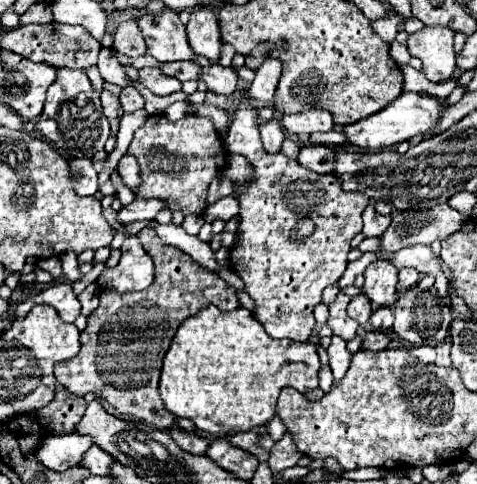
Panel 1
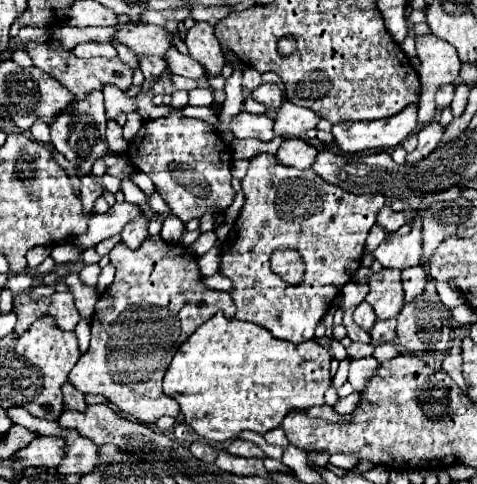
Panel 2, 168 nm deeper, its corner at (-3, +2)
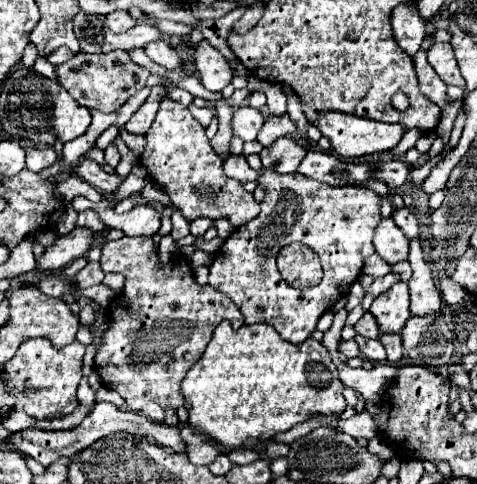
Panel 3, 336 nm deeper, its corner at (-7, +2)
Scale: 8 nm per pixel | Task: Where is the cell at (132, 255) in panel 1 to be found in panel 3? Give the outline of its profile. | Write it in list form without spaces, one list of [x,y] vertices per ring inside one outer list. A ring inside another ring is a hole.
[[[104,198],[98,204],[86,208],[96,210],[106,226],[120,228],[126,236],[154,236],[160,230],[160,214],[148,204],[140,204],[124,214],[114,214],[108,208],[108,200]]]

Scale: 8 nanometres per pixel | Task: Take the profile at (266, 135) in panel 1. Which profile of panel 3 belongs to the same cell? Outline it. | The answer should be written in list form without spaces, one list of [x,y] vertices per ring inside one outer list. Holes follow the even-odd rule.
[[[242,106],[242,108],[234,110],[232,130],[234,130],[234,136],[242,138],[244,142],[256,140],[258,130],[262,128],[262,124],[264,124],[264,116],[258,110],[248,108],[248,106]]]

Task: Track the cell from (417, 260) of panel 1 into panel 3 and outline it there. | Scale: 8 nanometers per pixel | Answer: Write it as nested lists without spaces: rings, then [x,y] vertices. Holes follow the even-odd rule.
[[[392,218],[380,220],[380,224],[376,226],[376,232],[374,232],[374,248],[384,260],[388,260],[390,264],[408,260],[408,250],[410,250],[408,244],[410,244],[410,240],[394,224]]]

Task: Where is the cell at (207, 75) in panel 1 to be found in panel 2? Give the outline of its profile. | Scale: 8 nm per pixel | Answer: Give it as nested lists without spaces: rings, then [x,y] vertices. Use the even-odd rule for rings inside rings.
[[[176,48],[168,50],[168,54],[166,54],[166,64],[168,64],[168,68],[172,70],[172,74],[180,74],[180,76],[194,78],[194,80],[208,78],[208,72],[204,70],[202,64],[196,64],[196,60],[192,60],[192,56],[180,54]]]

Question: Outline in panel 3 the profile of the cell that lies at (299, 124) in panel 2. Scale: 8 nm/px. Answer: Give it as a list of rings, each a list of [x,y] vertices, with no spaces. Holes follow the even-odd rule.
[[[268,116],[264,120],[264,128],[260,130],[260,136],[256,138],[262,146],[270,146],[276,138],[288,136],[296,132],[296,124],[290,120],[290,116]]]

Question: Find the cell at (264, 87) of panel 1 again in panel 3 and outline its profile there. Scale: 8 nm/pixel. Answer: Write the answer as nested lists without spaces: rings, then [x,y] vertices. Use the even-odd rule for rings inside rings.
[[[262,84],[260,90],[268,96],[268,112],[272,116],[284,116],[286,114],[286,96],[280,90],[280,84]]]

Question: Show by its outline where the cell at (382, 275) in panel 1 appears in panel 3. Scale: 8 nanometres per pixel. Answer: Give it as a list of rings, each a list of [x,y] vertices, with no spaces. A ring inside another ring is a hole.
[[[396,282],[388,292],[380,294],[372,306],[372,316],[378,322],[382,334],[400,334],[410,318],[410,294],[404,282]]]

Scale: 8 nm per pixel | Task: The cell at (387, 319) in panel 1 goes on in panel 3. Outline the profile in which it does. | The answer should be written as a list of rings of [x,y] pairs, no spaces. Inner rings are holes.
[[[382,334],[380,342],[384,344],[384,348],[388,352],[388,362],[396,364],[402,358],[402,340],[400,340],[400,334]]]

